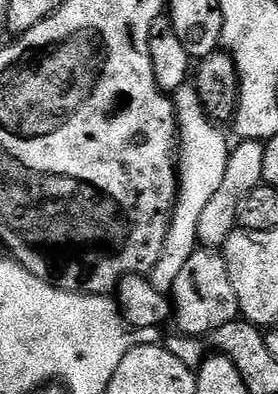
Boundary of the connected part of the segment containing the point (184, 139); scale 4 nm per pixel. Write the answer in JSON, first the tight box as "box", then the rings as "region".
{"box":[150,84,230,295],"region":[[[186,84],[174,95],[176,108],[176,128],[178,131],[178,181],[180,190],[176,193],[176,207],[172,213],[170,232],[166,232],[166,244],[162,244],[162,256],[150,275],[152,287],[164,295],[171,295],[174,284],[182,272],[183,266],[190,261],[190,256],[198,248],[202,238],[202,223],[205,221],[202,211],[213,199],[214,192],[225,179],[230,143],[219,130],[221,128],[208,117],[202,108],[200,94],[195,85]]]}

